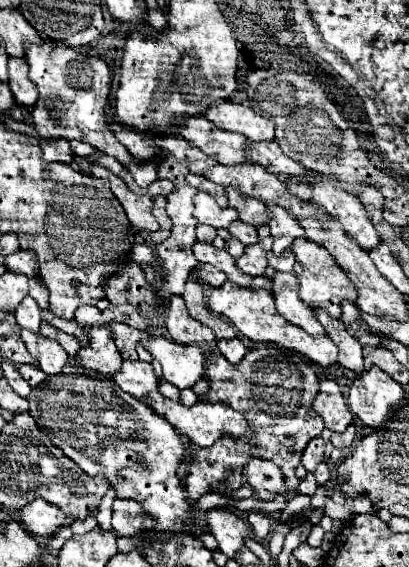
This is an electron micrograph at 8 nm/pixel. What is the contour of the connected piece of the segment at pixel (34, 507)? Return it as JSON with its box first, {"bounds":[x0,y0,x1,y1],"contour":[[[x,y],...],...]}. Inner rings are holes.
{"bounds":[21,497,65,537],"contour":[[[37,497],[31,503],[27,503],[21,509],[21,515],[23,515],[23,521],[25,521],[27,529],[35,537],[49,537],[65,521],[65,513],[55,505],[49,505],[41,497]]]}

